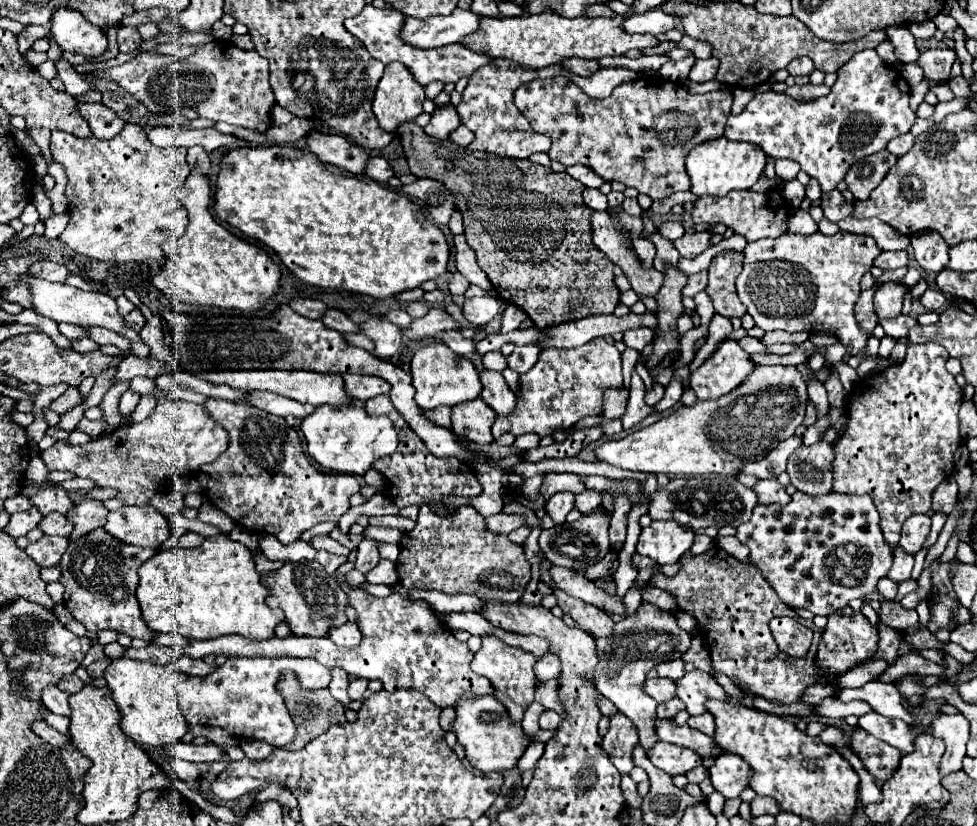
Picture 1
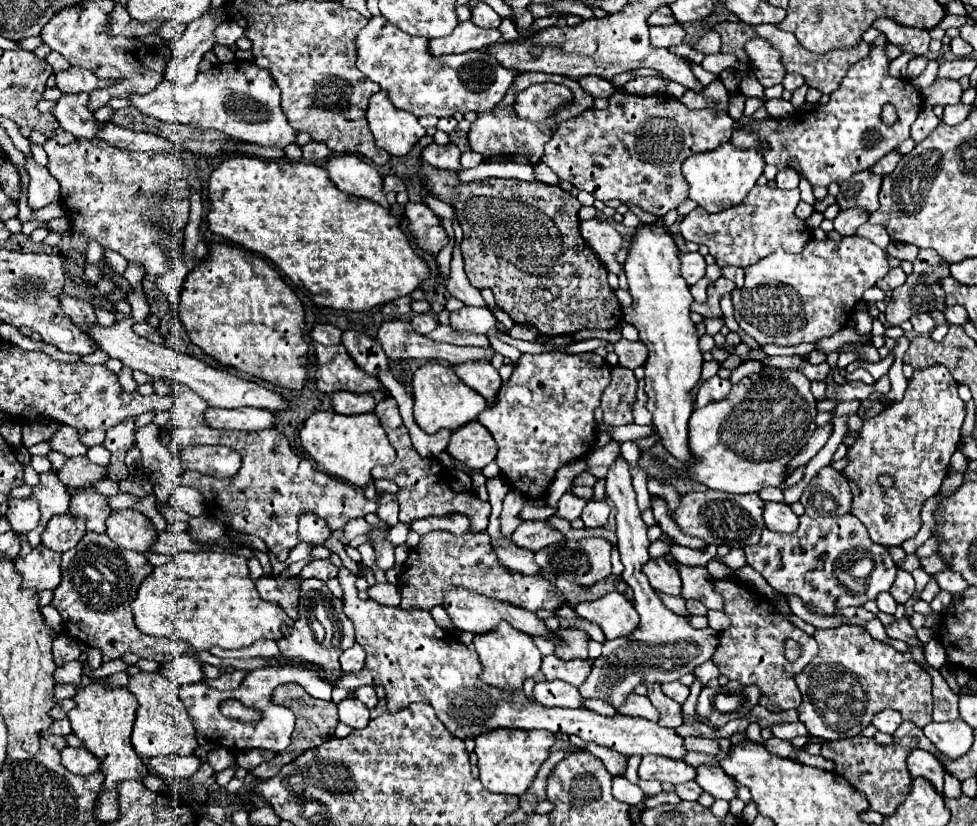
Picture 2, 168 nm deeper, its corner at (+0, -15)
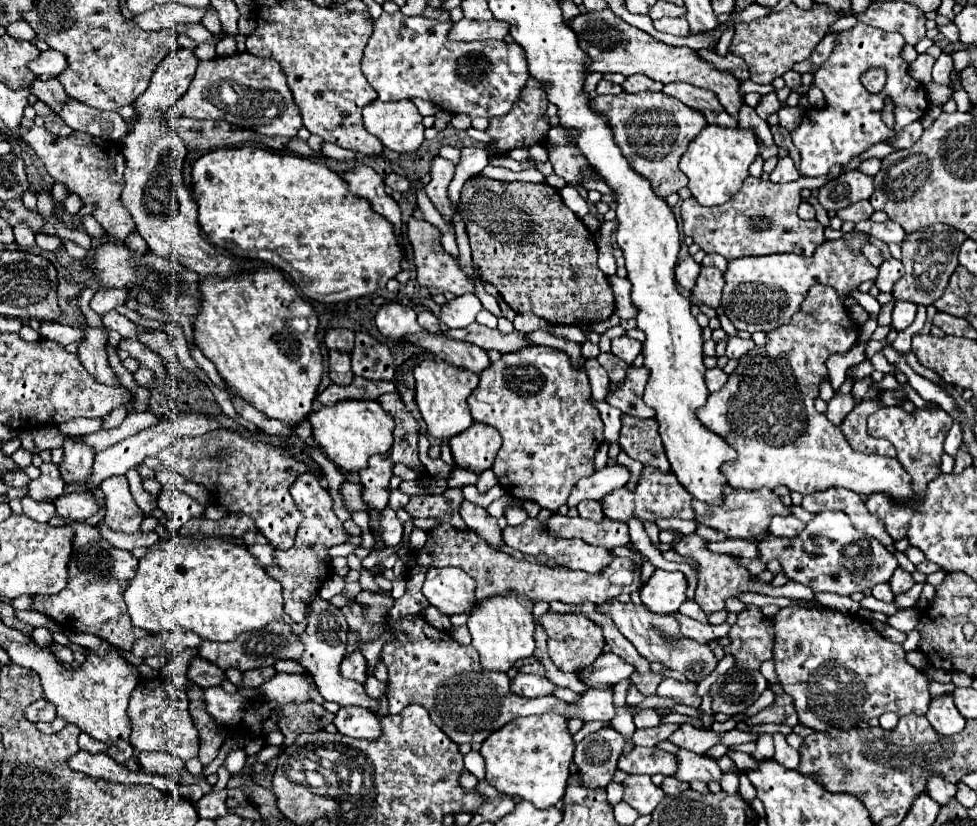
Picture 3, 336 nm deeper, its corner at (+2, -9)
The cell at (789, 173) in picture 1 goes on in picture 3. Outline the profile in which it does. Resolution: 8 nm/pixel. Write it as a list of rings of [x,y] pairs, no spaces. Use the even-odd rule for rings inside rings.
[[[790,156],[780,158],[778,164],[776,164],[776,168],[774,168],[772,174],[770,174],[770,180],[772,180],[772,182],[780,182],[780,184],[784,184],[784,182],[794,182],[794,180],[798,180],[798,178],[800,178],[800,174],[798,174],[798,170],[796,170],[796,166],[794,166],[794,162],[792,162]]]

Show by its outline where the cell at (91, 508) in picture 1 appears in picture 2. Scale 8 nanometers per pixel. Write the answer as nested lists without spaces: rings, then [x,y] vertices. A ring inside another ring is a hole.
[[[88,484],[80,486],[78,492],[70,496],[70,512],[74,516],[86,516],[86,530],[106,532],[106,518],[112,510],[108,506],[108,498]]]

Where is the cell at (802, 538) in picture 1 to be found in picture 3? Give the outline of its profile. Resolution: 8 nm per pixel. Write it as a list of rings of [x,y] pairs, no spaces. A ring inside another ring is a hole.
[[[818,512],[802,530],[802,534],[796,534],[794,538],[774,538],[770,532],[764,536],[764,540],[758,542],[758,558],[766,564],[770,560],[778,560],[782,566],[782,572],[804,586],[810,586],[814,592],[834,592],[840,596],[850,596],[854,592],[864,592],[868,588],[874,588],[880,582],[888,582],[888,578],[898,568],[898,560],[892,552],[888,552],[876,538],[870,538],[854,528],[848,514],[842,512]]]

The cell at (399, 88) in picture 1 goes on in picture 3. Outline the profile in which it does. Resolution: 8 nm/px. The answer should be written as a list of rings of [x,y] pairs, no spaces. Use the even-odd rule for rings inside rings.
[[[374,100],[364,108],[364,126],[386,148],[402,154],[414,152],[424,140],[422,116],[412,100]]]

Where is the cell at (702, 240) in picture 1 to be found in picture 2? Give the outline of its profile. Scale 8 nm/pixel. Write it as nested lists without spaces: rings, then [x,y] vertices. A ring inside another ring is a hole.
[[[688,252],[680,256],[680,262],[682,262],[680,276],[686,280],[688,286],[694,286],[704,276],[704,270],[706,270],[704,256],[700,256],[698,252]]]

